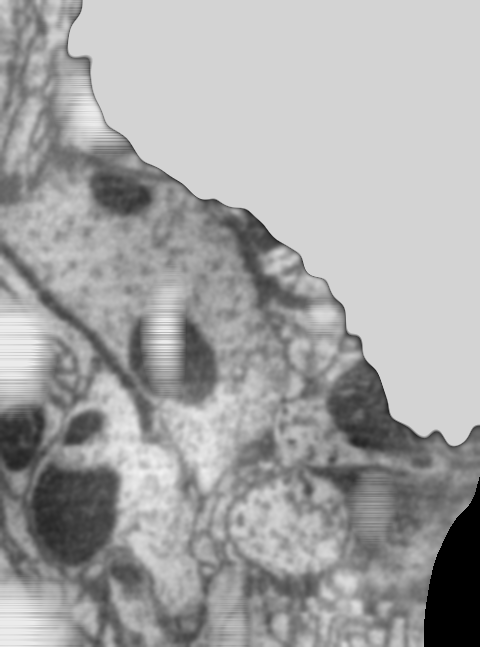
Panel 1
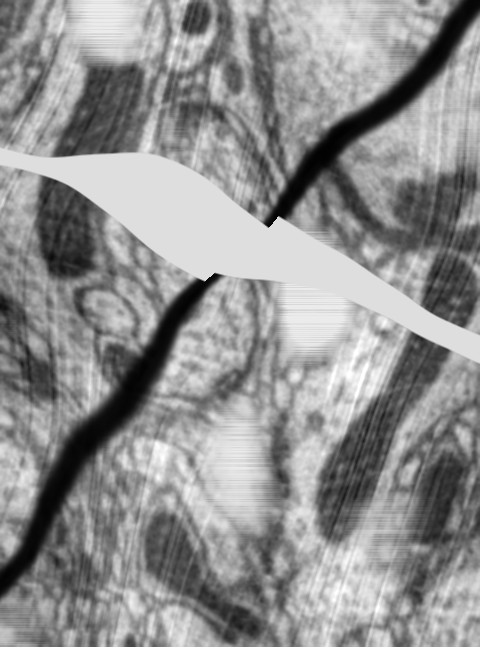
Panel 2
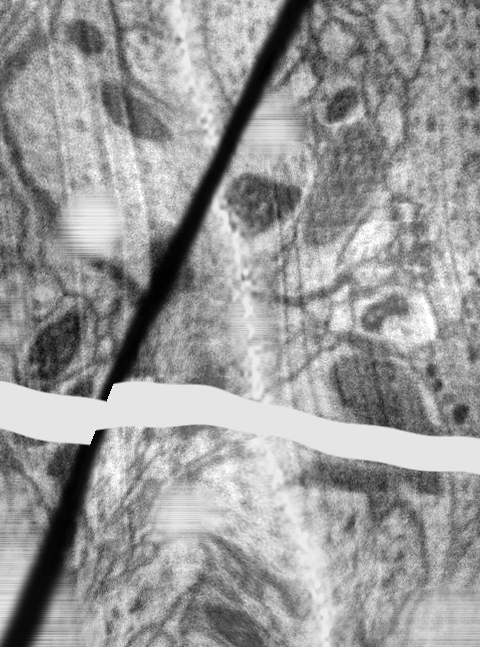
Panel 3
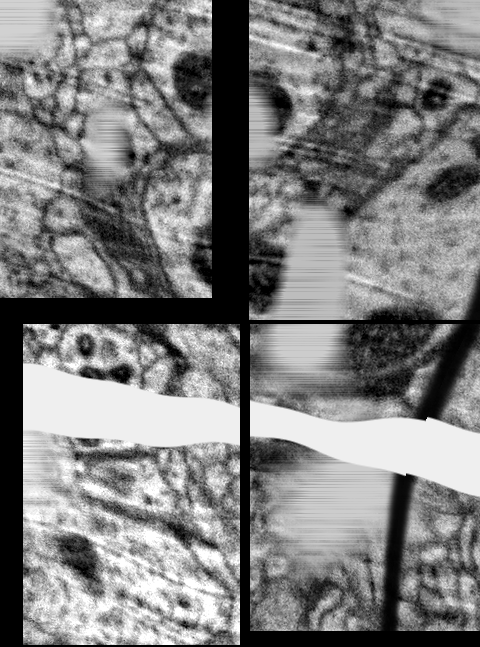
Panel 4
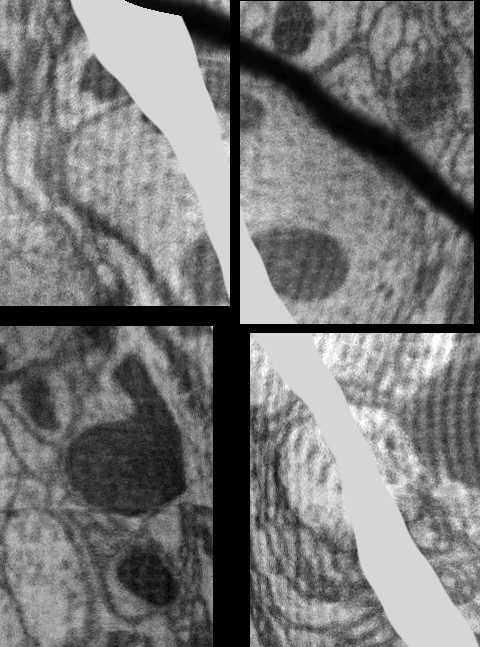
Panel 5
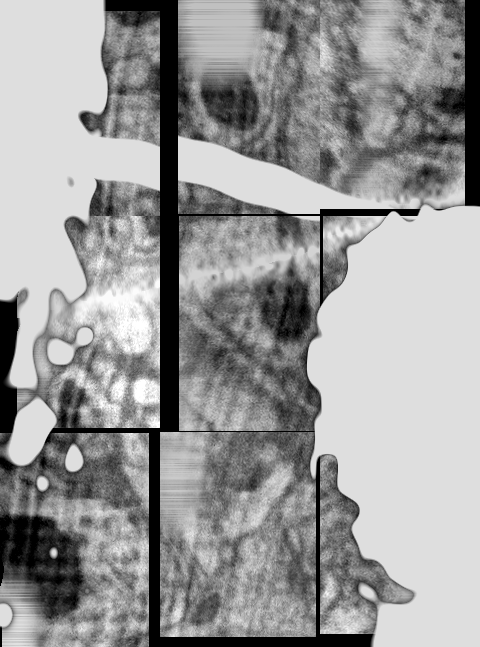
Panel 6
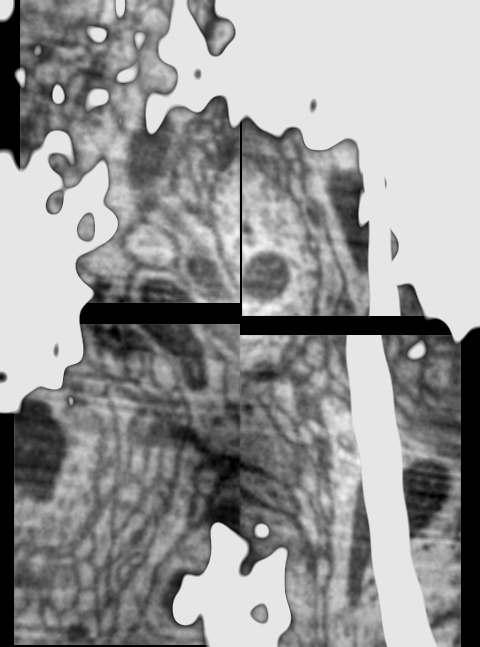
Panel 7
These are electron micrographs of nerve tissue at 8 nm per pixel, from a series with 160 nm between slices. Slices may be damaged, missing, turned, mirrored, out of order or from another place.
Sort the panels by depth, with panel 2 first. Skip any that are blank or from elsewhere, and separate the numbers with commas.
2, 7, 6, 4, 3, 1, 5

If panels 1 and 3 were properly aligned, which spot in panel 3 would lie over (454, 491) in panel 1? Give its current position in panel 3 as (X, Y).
(445, 507)

